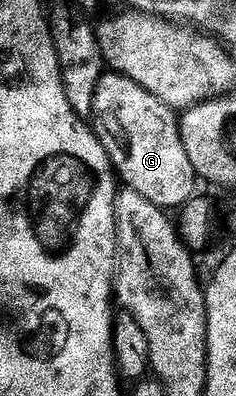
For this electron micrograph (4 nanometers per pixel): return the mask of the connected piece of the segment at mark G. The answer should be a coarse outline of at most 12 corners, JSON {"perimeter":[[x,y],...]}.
{"perimeter":[[115,72],[89,95],[121,185],[163,208],[196,175],[175,111]]}

